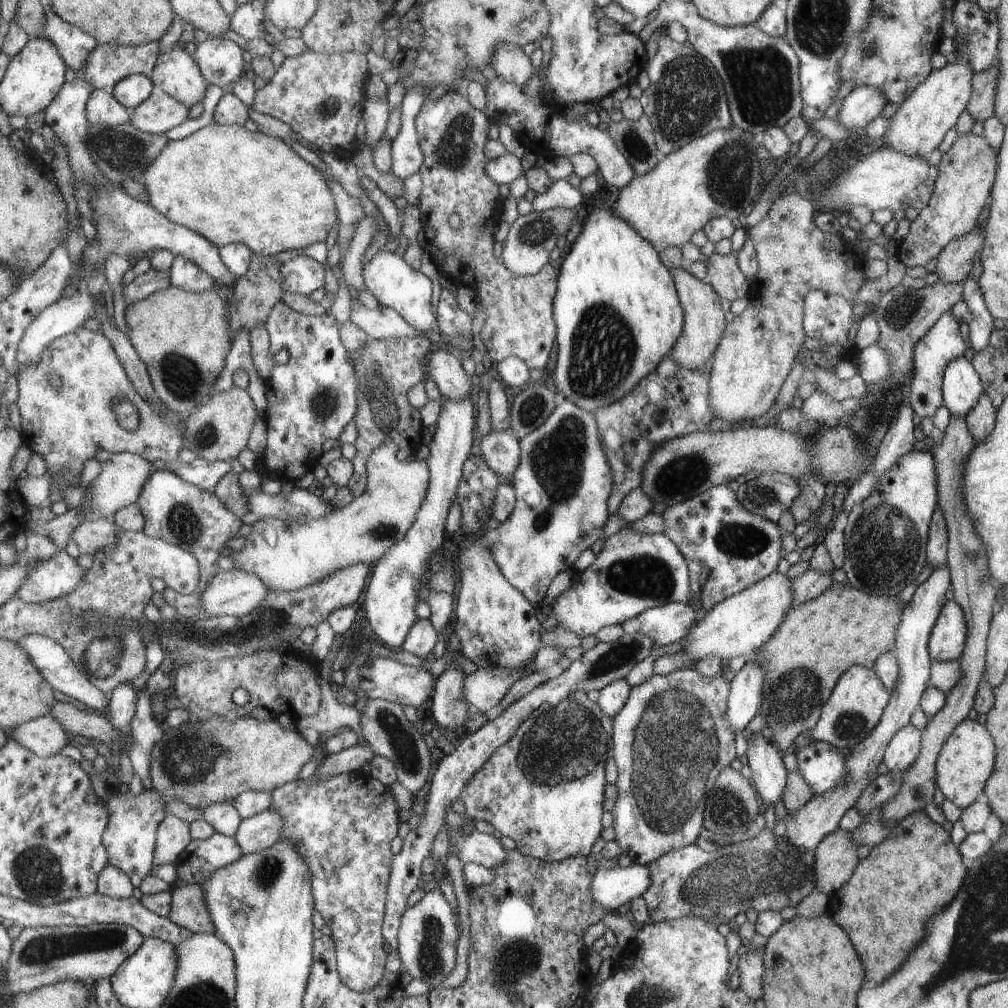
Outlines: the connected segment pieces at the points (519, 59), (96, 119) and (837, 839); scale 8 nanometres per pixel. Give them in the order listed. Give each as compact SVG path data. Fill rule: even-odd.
M501 44L493 57L492 67L497 77L519 87L527 83L535 70L522 48L511 44Z
M114 87L96 89L89 98L87 115L90 124L106 123L115 127L132 124L135 109L126 108L115 98Z
M836 828L825 837L815 851L815 889L829 896L844 886L856 869L856 850L852 835Z

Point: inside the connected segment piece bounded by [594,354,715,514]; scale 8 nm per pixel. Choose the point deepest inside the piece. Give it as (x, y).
(671, 401)

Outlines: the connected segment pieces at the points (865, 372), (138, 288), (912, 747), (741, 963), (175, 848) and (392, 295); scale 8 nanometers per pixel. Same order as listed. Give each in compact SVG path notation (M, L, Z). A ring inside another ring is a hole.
M876 343L869 344L858 352L856 367L865 385L881 381L890 374L888 354Z
M151 268L146 274L135 277L121 292L126 310L129 310L133 304L137 304L137 302L149 298L154 293L166 290L171 286L170 272L161 274L161 272L157 272L157 270Z
M911 724L897 730L884 750L882 763L889 772L906 772L908 766L916 761L920 752L921 735L922 732Z
M742 950L739 954L737 969L739 989L753 1001L763 998L764 962L760 953Z
M168 815L157 832L157 850L155 850L155 865L166 863L176 864L178 857L186 850L194 840L192 838L192 826L189 822Z
M381 252L377 253L364 266L364 280L366 288L376 297L376 300L382 306L395 308L423 338L425 330L433 326L435 318L431 312L431 282L425 274L421 274L419 270L411 268L405 258L402 258L397 252Z

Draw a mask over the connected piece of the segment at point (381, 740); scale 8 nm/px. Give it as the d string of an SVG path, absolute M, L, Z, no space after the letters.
M384 699L368 700L361 714L361 732L364 740L373 746L377 755L385 756L393 760L397 766L398 782L410 792L418 793L431 770L431 758L427 746L426 737L405 714L404 705L393 703Z

